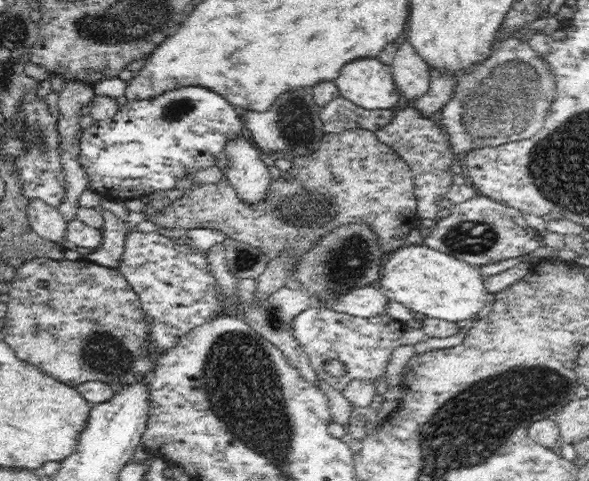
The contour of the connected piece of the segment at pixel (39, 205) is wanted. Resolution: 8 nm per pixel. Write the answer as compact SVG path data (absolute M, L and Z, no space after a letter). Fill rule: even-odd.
M39 198L30 199L27 216L33 230L41 238L53 242L61 242L66 238L68 222L57 207L53 208Z

